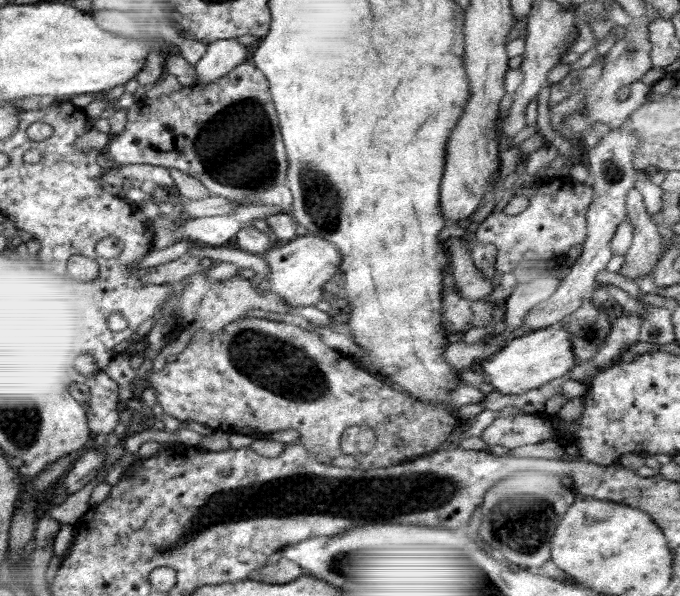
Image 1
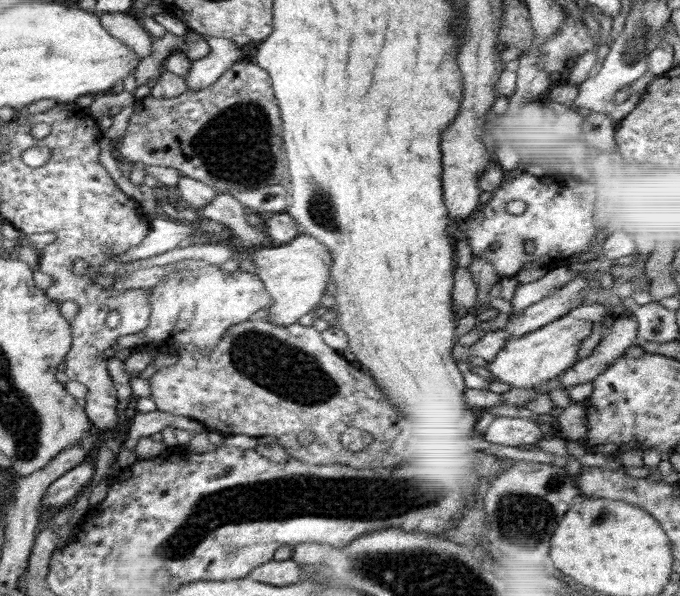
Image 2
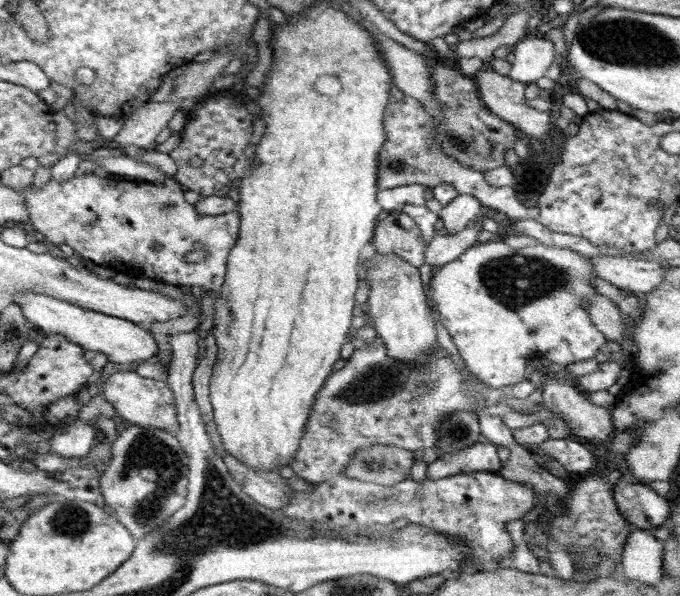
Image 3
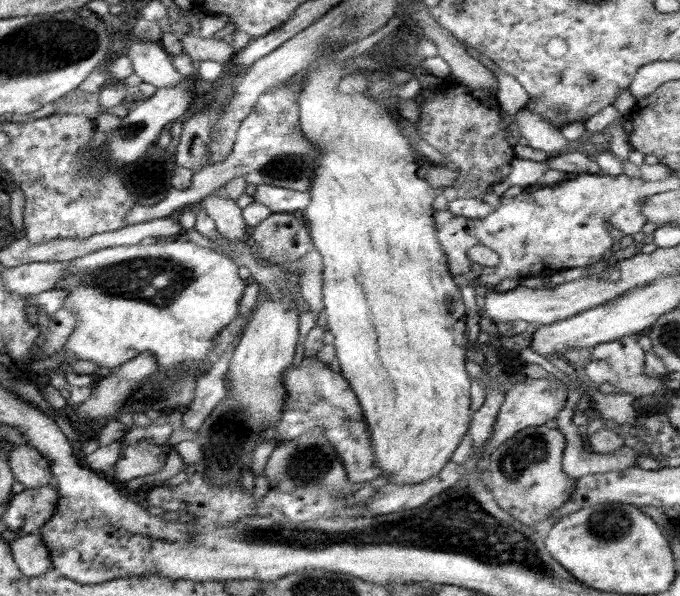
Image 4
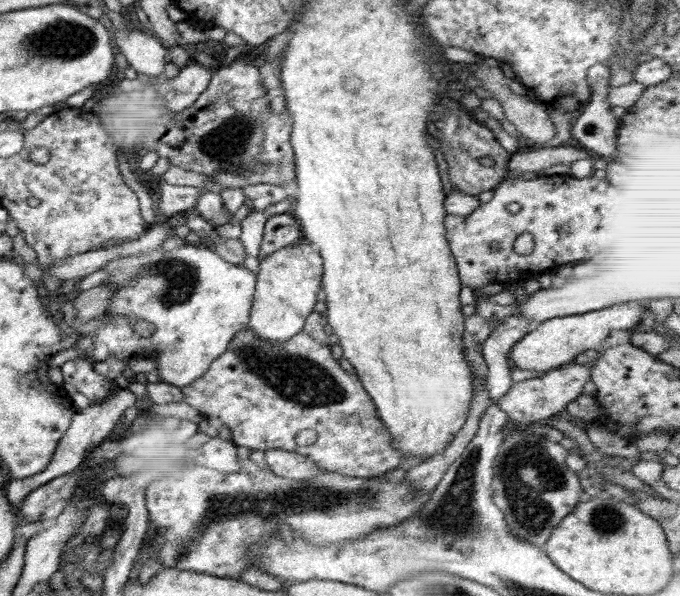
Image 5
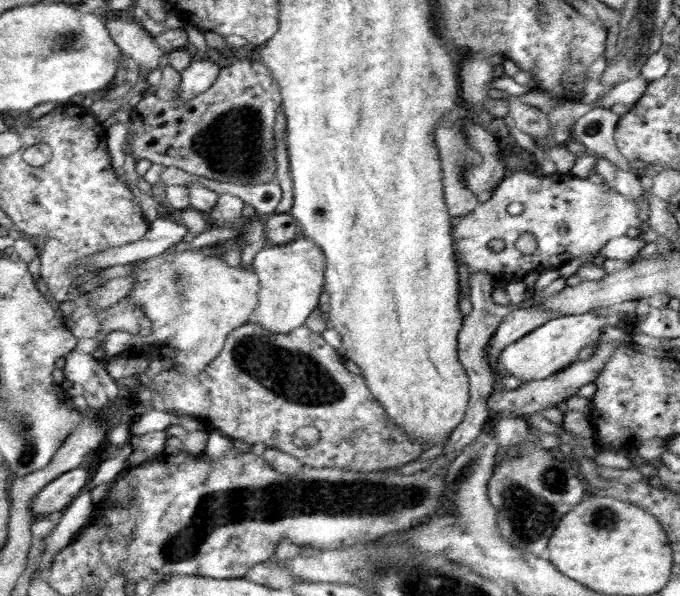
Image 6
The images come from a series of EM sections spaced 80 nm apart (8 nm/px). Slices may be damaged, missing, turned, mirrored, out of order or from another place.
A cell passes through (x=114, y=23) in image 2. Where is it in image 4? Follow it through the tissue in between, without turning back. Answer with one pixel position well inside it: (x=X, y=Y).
(x=149, y=60)

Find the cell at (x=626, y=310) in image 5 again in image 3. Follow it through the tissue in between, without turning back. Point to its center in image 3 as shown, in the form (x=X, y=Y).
(x=123, y=341)

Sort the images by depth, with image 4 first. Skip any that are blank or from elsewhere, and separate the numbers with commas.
4, 3, 5, 6, 2, 1

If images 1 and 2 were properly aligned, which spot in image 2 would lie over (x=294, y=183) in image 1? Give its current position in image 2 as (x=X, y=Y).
(x=294, y=183)

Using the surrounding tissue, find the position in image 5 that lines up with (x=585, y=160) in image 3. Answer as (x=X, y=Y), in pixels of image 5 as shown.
(x=94, y=160)

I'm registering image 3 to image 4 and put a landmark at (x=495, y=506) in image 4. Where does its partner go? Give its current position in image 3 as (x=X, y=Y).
(x=184, y=506)

